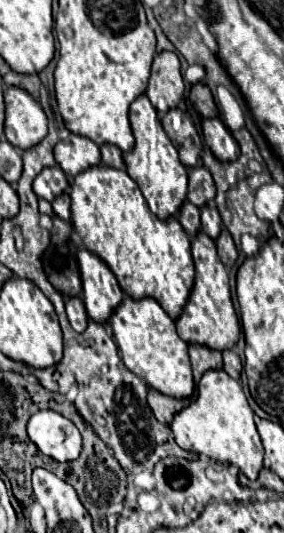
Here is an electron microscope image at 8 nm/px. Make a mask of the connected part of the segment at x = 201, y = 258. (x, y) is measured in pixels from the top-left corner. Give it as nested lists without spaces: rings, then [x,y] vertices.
[[[199,231],[199,235],[195,235],[191,241],[191,251],[195,261],[195,285],[181,315],[175,319],[177,333],[187,343],[199,343],[219,351],[231,349],[239,339],[239,319],[229,295],[228,271],[217,255],[215,241],[207,233]]]

